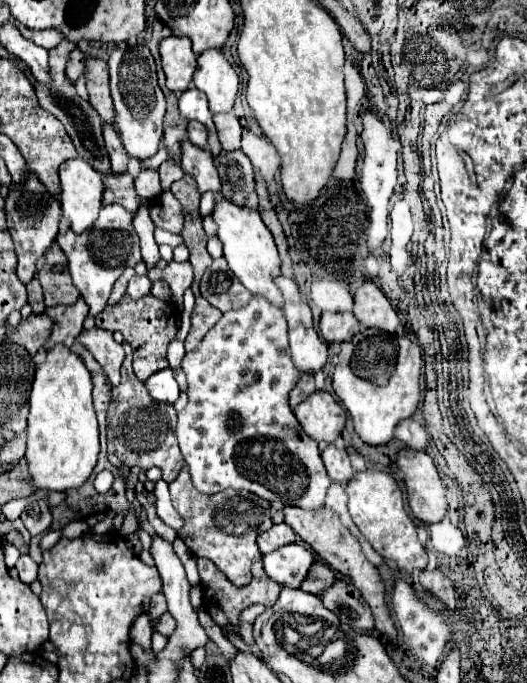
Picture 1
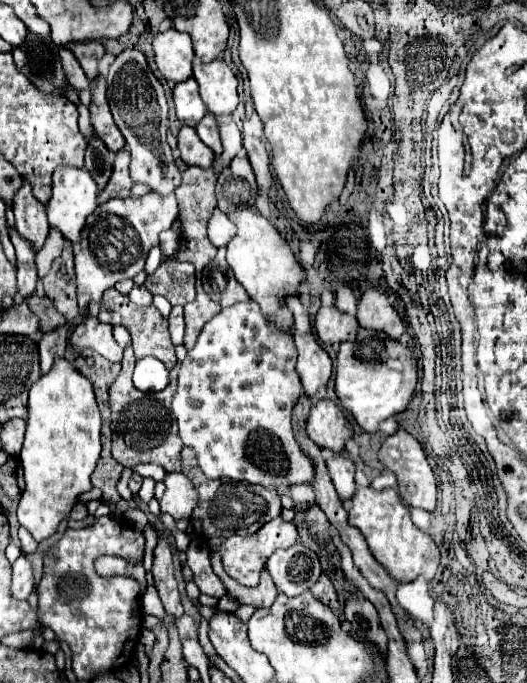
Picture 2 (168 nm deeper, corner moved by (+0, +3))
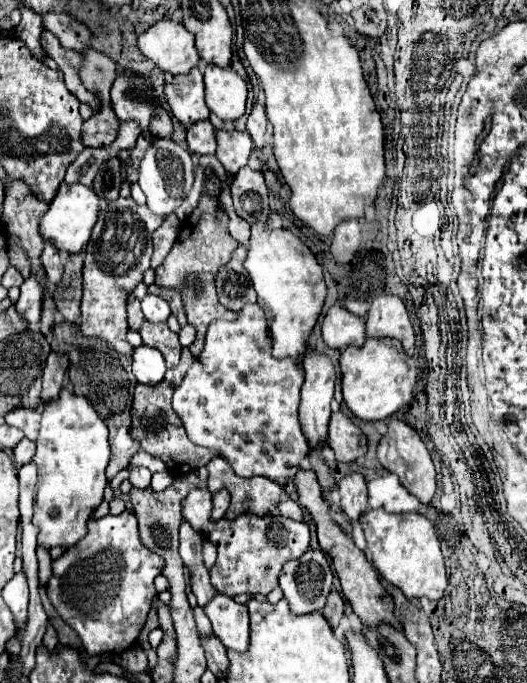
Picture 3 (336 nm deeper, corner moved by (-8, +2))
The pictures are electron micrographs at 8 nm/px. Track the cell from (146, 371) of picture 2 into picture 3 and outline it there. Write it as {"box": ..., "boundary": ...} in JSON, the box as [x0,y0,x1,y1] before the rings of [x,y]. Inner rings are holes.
{"box":[133,345,165,385],"boundary":[[[139,345],[133,351],[133,375],[139,383],[155,385],[165,375],[165,361],[163,355],[157,349],[151,349],[147,345]]]}

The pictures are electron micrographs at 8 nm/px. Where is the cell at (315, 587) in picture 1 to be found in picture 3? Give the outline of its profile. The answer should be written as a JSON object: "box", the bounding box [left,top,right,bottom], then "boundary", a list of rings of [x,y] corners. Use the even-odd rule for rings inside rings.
{"box":[323,591,343,629],"boundary":[[[331,591],[329,597],[327,597],[327,605],[323,609],[323,615],[325,619],[329,621],[329,625],[333,629],[337,629],[341,617],[343,617],[343,601],[341,601],[341,595],[337,591]]]}

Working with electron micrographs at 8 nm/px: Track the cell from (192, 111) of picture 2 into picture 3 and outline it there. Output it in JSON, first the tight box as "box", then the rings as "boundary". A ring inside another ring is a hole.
{"box":[165,67,209,127],"boundary":[[[197,67],[185,75],[175,75],[169,83],[165,83],[165,97],[181,125],[189,127],[197,121],[209,119],[203,75]]]}

